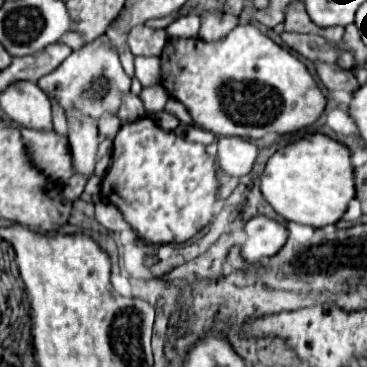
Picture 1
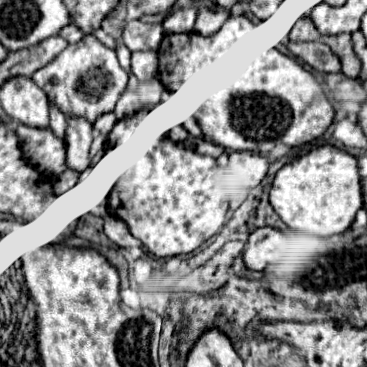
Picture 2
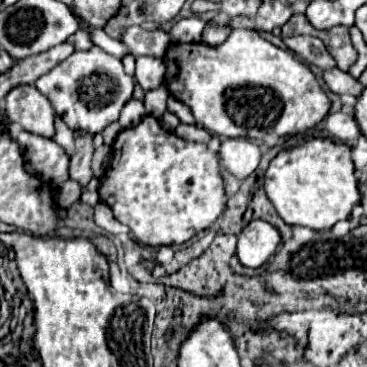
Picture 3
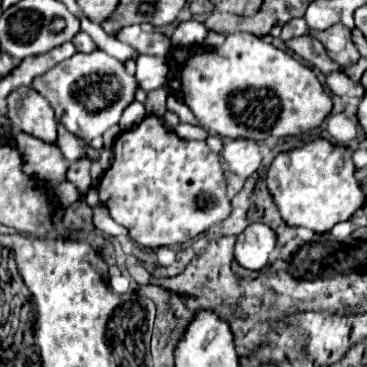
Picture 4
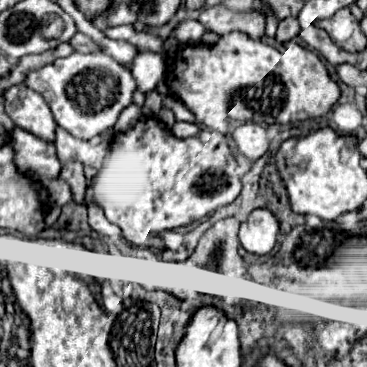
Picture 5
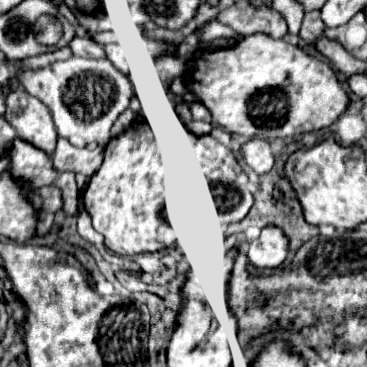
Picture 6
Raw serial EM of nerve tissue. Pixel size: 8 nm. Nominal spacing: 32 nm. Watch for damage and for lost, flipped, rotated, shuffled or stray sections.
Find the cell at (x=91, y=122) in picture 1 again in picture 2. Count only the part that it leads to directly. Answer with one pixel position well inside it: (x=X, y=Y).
(x=79, y=131)

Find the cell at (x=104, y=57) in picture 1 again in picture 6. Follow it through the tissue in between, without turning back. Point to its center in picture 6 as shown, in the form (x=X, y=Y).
(x=84, y=96)

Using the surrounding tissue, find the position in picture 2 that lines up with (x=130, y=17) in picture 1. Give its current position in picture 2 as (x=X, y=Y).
(x=127, y=12)

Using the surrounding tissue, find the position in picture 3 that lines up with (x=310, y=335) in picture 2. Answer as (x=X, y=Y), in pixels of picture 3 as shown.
(x=301, y=323)

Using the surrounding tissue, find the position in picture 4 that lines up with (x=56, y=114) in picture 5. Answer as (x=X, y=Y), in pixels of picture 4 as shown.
(x=60, y=119)

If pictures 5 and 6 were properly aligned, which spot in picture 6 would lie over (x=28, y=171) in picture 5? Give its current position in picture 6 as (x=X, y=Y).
(x=26, y=179)

